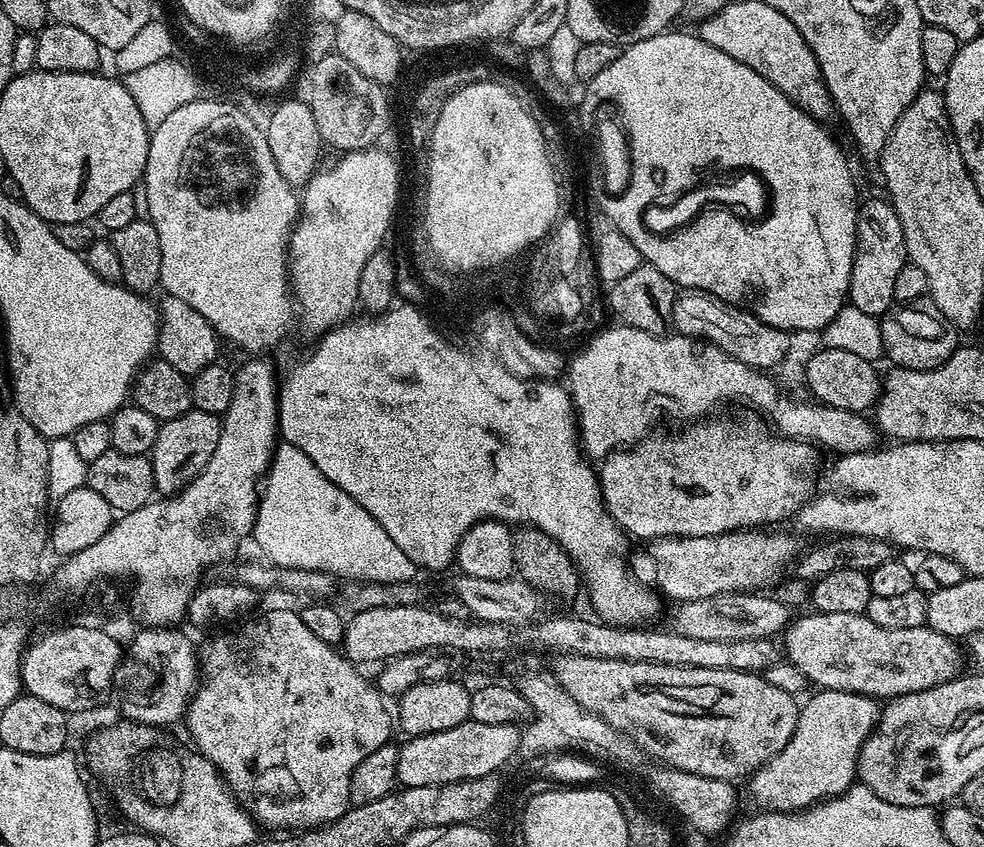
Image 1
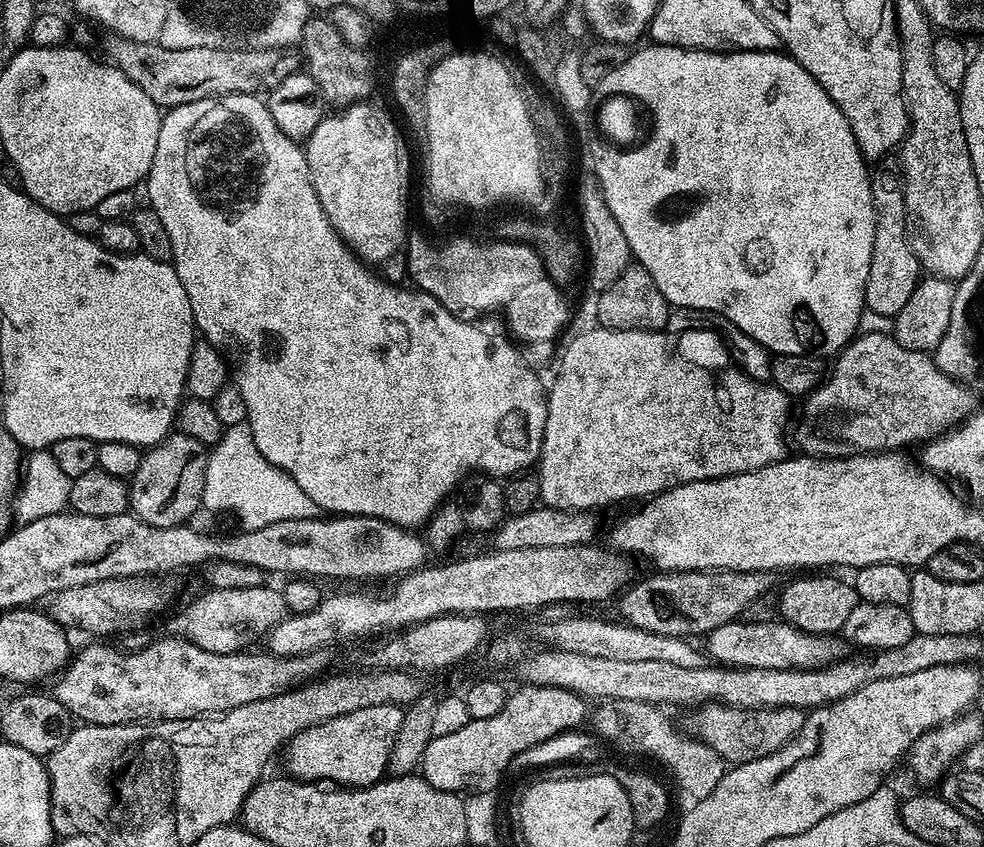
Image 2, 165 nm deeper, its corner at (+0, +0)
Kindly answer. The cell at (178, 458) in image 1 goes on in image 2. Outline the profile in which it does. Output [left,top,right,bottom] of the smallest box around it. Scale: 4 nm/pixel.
[128,431,209,526]

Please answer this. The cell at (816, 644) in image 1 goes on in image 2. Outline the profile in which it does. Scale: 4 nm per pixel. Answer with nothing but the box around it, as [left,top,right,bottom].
[706,618,845,668]

